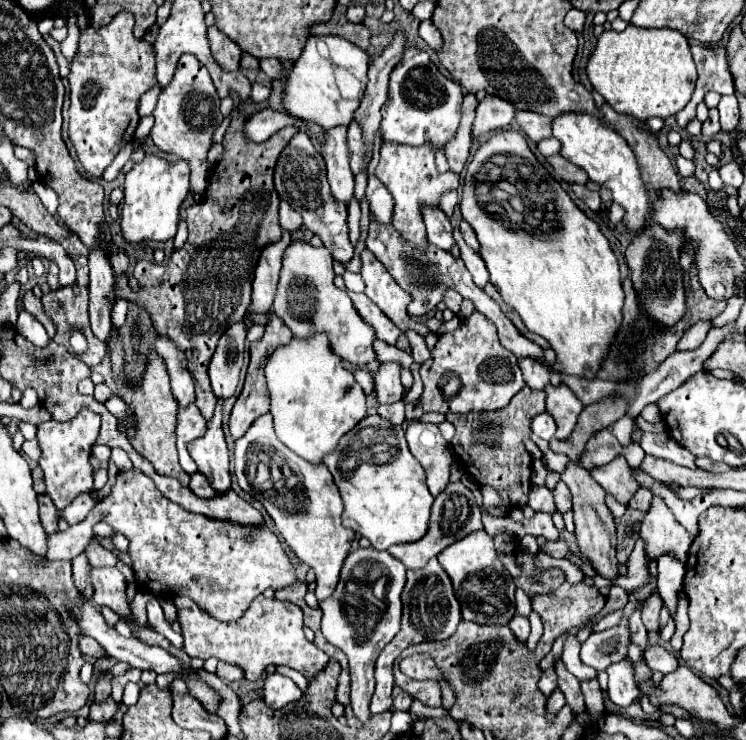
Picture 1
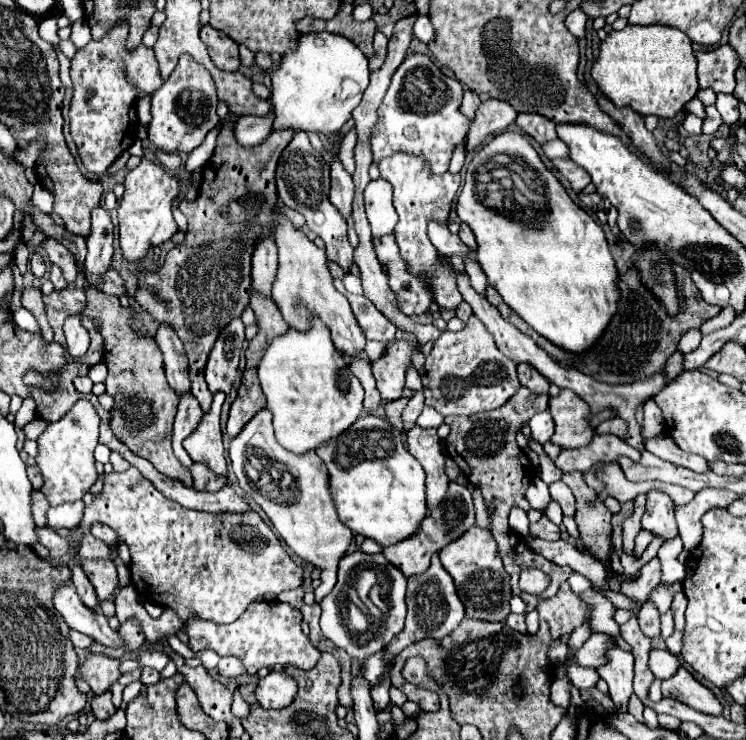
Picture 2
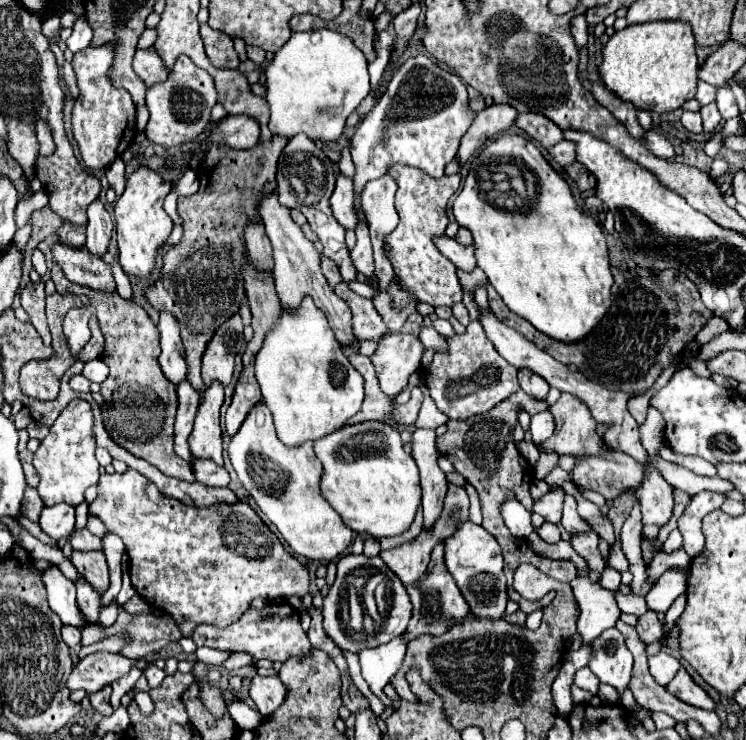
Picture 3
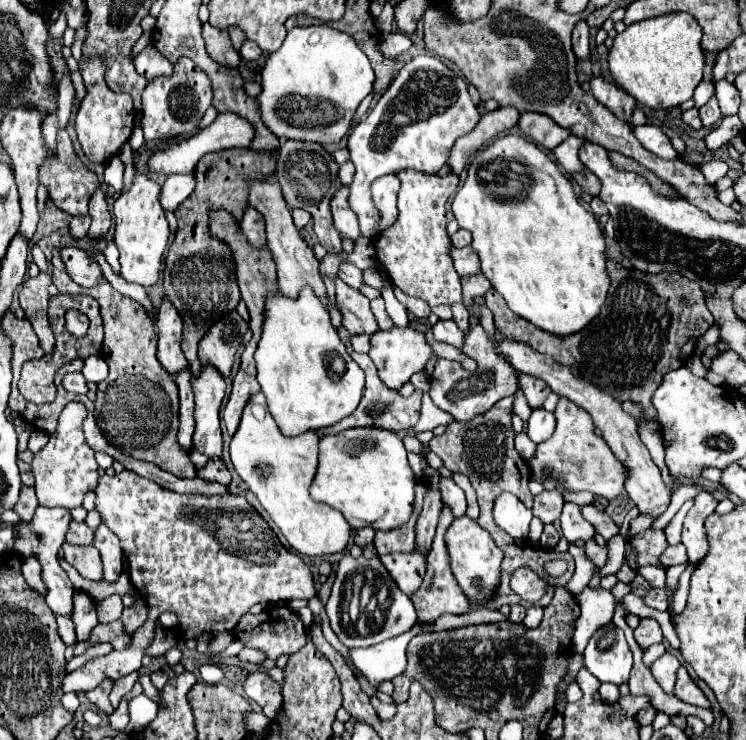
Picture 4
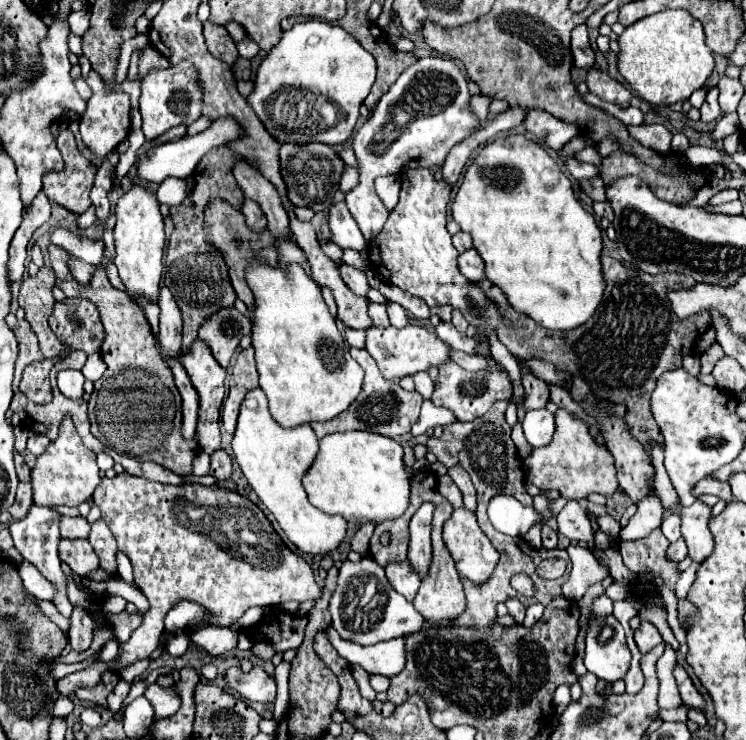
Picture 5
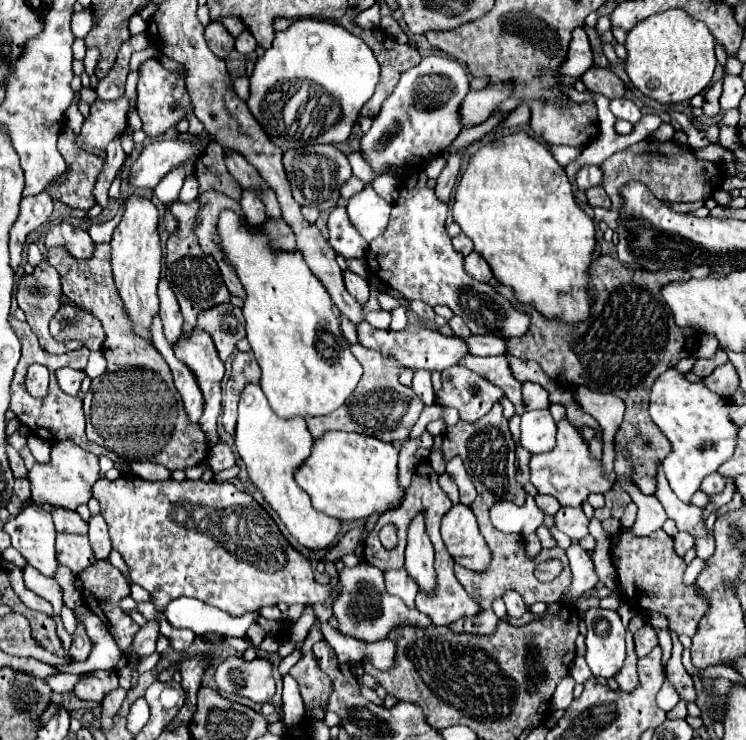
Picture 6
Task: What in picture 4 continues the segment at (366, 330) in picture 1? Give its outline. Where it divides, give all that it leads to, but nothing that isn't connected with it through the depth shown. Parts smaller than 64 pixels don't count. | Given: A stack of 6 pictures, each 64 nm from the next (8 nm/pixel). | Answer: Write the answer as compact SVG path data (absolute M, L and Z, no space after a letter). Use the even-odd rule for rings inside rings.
M252 182L252 190L250 190L250 206L256 208L264 220L266 220L266 236L268 236L268 248L274 256L276 262L276 270L278 270L278 286L280 286L280 294L288 296L294 300L296 294L300 294L300 288L304 286L312 286L312 290L316 292L316 296L320 298L320 302L324 304L324 308L328 310L334 328L338 330L342 326L342 312L336 304L332 304L328 300L326 294L326 286L322 282L322 276L318 272L318 258L314 256L312 248L308 246L308 242L304 240L302 232L296 228L296 224L292 222L292 212L286 206L280 186L276 182Z

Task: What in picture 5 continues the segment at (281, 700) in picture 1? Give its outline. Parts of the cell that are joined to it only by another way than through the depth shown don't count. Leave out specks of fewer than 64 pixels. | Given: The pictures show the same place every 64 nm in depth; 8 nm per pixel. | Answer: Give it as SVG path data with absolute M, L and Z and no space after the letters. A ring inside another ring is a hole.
M230 668L226 672L226 680L230 688L240 694L242 698L250 702L262 702L272 704L276 698L276 682L272 676L268 676L262 668L252 668L248 674L240 668Z

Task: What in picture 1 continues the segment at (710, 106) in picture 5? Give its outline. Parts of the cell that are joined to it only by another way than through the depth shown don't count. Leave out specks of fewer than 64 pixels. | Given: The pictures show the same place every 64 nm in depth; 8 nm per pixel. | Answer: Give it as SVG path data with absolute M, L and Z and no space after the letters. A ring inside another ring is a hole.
M712 108L712 110L710 110L708 120L702 124L702 136L704 136L704 138L712 138L712 136L714 136L714 134L718 134L718 132L720 132L718 110L716 110L716 108Z

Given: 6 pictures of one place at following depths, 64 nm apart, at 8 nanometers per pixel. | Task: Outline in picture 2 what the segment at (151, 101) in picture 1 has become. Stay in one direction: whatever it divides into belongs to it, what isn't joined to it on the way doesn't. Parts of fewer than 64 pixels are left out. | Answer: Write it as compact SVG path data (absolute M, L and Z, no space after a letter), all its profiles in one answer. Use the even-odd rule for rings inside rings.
M146 94L138 100L138 106L136 106L138 120L140 120L142 126L146 126L150 122L150 100L152 100L152 94Z

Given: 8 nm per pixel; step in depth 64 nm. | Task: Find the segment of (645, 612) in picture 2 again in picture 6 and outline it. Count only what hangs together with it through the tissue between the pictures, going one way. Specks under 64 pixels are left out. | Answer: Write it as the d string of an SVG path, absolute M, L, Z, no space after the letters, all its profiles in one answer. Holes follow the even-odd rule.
M644 624L636 634L634 634L634 644L636 644L636 654L642 658L646 656L654 646L658 646L658 636L650 624Z

